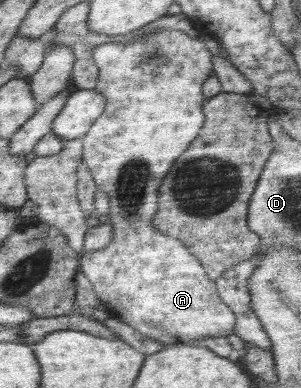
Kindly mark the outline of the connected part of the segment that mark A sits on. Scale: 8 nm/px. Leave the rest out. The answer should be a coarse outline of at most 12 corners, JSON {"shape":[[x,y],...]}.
{"shape":[[200,38],[92,46],[104,111],[81,137],[114,237],[80,271],[171,346],[236,318],[158,189],[205,117]]}

